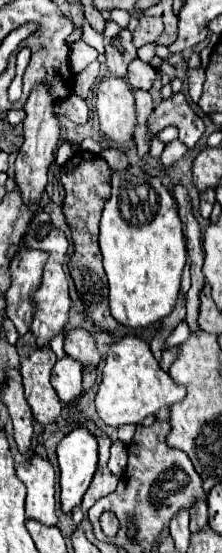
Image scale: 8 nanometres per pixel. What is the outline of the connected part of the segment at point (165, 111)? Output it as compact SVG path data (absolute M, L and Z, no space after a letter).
M182 92L174 94L170 100L162 100L148 118L148 128L152 134L158 134L166 126L176 126L180 130L180 142L188 148L194 148L204 134L204 122L192 112Z

